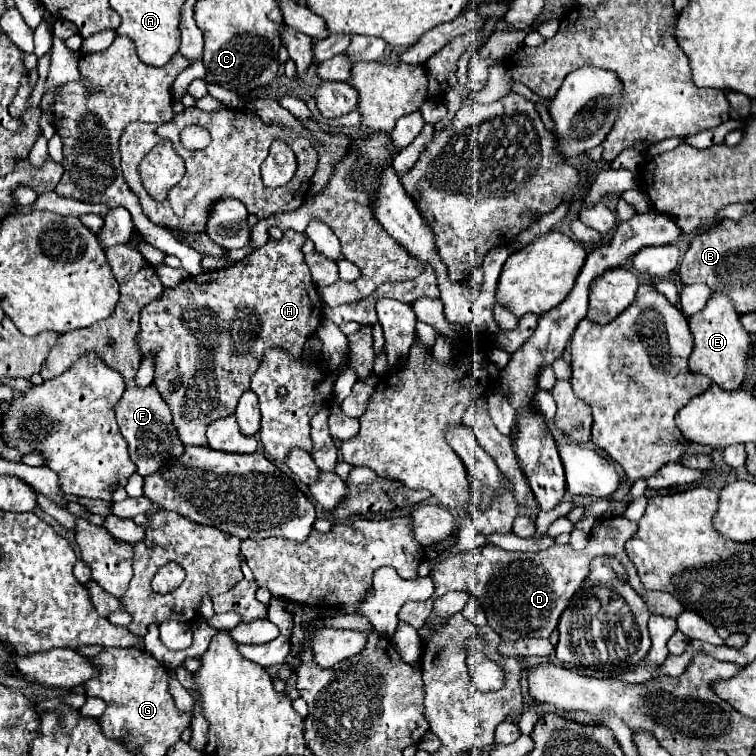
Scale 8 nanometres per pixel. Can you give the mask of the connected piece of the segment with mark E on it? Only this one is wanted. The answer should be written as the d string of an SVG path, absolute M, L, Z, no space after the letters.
M714 293L706 303L704 311L692 315L690 319L690 333L694 337L694 349L688 359L688 367L694 373L706 375L716 383L720 389L734 391L742 385L748 365L748 351L752 347L750 333L742 327L740 315L736 315L732 301L724 297L724 293Z

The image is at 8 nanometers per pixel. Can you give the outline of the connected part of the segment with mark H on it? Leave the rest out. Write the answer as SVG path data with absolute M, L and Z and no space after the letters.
M286 231L282 239L270 239L264 247L252 251L242 261L224 269L206 271L196 277L186 277L176 287L164 287L160 301L148 303L140 313L140 355L154 361L154 385L168 401L174 417L174 427L180 441L186 445L206 445L206 427L218 417L232 415L238 399L250 389L252 373L256 373L264 353L272 347L302 355L302 347L310 335L316 333L324 319L324 303L320 301L318 287L310 279L308 265L304 263L302 245L306 235Z

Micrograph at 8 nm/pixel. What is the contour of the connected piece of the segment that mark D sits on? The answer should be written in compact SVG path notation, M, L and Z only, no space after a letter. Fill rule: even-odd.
M608 517L600 519L588 539L588 545L582 553L572 553L570 545L552 545L540 553L518 553L518 551L504 551L496 545L484 545L472 551L464 551L458 555L444 557L450 547L456 543L454 537L448 537L436 545L424 547L420 553L420 561L430 561L431 573L435 585L434 593L424 603L404 603L398 619L412 625L414 629L420 629L430 611L436 598L441 597L449 591L468 591L470 597L482 607L482 611L488 615L488 625L502 637L502 639L520 639L520 637L540 637L548 639L550 633L556 629L558 619L562 611L568 607L568 601L572 595L580 589L584 577L588 575L590 561L598 555L610 555L618 557L622 565L628 569L628 579L634 591L642 597L642 601L648 605L652 615L672 617L678 619L678 615L684 611L684 605L676 601L672 595L662 591L650 591L642 585L636 567L628 559L624 551L624 543L636 533L638 523L628 521L626 517ZM440 557L440 561L436 561Z

